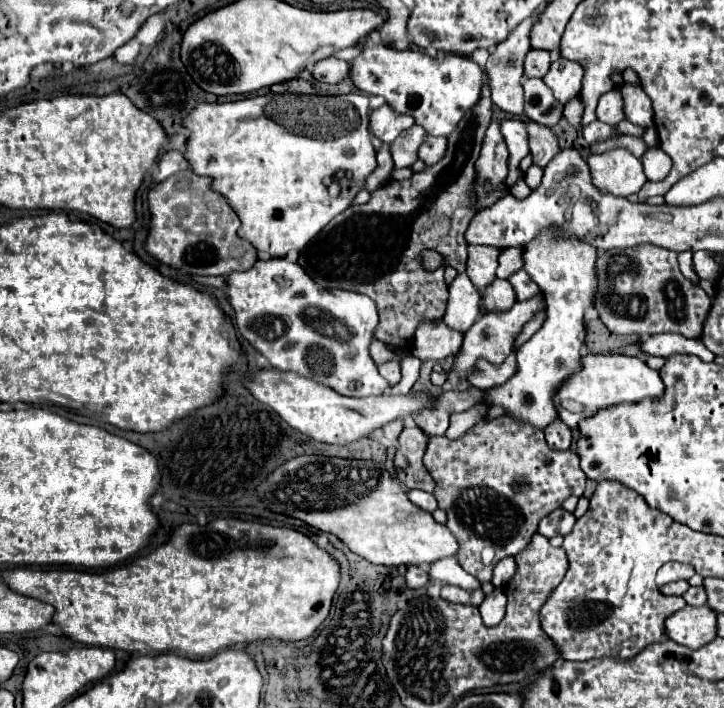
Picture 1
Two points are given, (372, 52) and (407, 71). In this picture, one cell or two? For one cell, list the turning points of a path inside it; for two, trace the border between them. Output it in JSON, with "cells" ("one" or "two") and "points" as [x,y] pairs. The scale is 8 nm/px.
{"cells":"one","points":[[390,63]]}

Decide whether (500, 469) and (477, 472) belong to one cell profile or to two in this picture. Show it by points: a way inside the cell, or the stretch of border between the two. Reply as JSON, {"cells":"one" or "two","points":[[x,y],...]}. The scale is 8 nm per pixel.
{"cells":"one","points":[[489,472]]}

